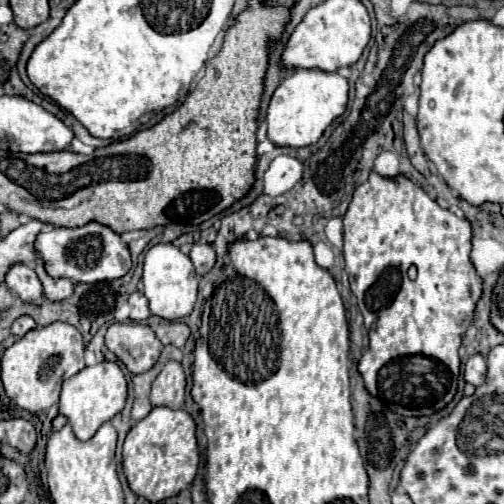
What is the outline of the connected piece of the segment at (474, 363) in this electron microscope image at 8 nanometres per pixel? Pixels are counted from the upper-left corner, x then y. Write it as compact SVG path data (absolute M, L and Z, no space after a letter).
M472 355L464 365L464 377L472 385L482 385L486 379L486 359L482 355Z

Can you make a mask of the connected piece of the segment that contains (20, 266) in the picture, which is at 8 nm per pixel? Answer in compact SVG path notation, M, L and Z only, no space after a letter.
M16 263L8 269L6 273L6 285L10 291L14 291L22 301L26 303L36 303L42 301L42 283L38 281L38 275L34 273L32 267L24 263Z

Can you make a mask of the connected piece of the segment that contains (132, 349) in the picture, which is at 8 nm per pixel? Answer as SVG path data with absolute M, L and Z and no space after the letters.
M116 323L108 327L106 347L128 367L130 373L146 373L158 361L164 345L150 325Z

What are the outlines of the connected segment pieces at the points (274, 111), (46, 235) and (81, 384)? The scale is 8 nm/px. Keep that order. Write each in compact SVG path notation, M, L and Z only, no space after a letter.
M296 69L274 91L268 107L268 139L278 147L314 145L348 105L348 79L322 69Z
M88 223L76 229L48 227L38 235L36 249L52 277L68 277L72 283L118 279L124 277L132 267L130 251L126 245L122 245L120 235L100 223Z
M102 361L94 367L84 367L80 373L64 381L60 395L60 413L68 417L74 435L80 441L88 441L102 423L110 421L116 413L124 409L126 397L128 397L128 383L122 369L118 367L118 363Z

